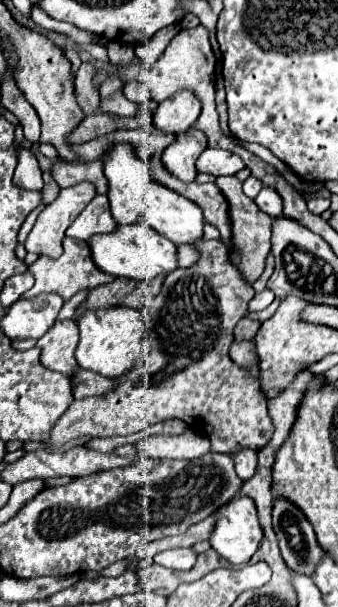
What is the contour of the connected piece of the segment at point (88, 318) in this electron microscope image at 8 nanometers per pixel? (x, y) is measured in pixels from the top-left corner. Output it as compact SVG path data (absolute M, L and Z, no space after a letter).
M110 307L100 311L86 311L78 319L80 343L76 347L76 361L80 367L94 371L102 377L116 379L116 375L128 373L142 355L142 337L144 337L144 315L138 309L130 307Z

